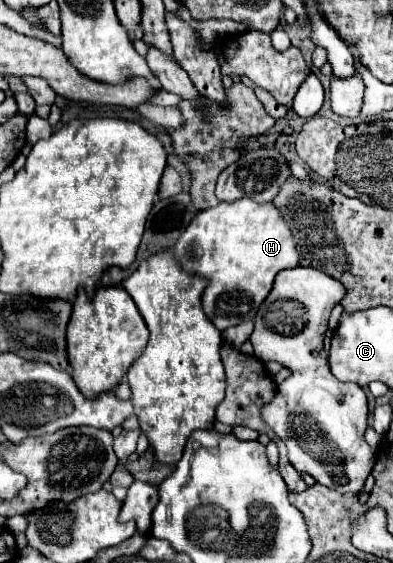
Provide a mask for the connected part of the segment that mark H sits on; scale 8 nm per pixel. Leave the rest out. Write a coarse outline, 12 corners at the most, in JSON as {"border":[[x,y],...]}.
{"border":[[248,197],[196,213],[174,253],[210,279],[220,331],[254,319],[300,263],[278,207]]}

